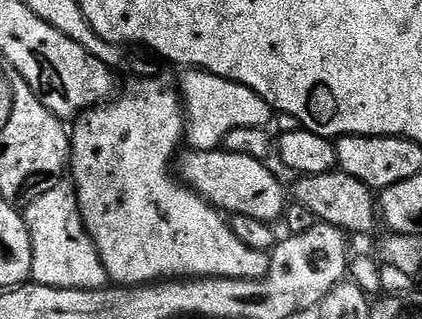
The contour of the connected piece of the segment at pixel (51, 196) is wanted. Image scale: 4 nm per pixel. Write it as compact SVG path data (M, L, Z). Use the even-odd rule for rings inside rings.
M63 181L57 187L48 189L48 193L40 193L31 203L25 204L24 218L26 228L32 241L32 273L30 279L40 285L48 285L52 289L92 289L99 291L107 286L108 276L100 253L88 233L88 229L82 220L79 211L78 195L75 194L73 186Z

